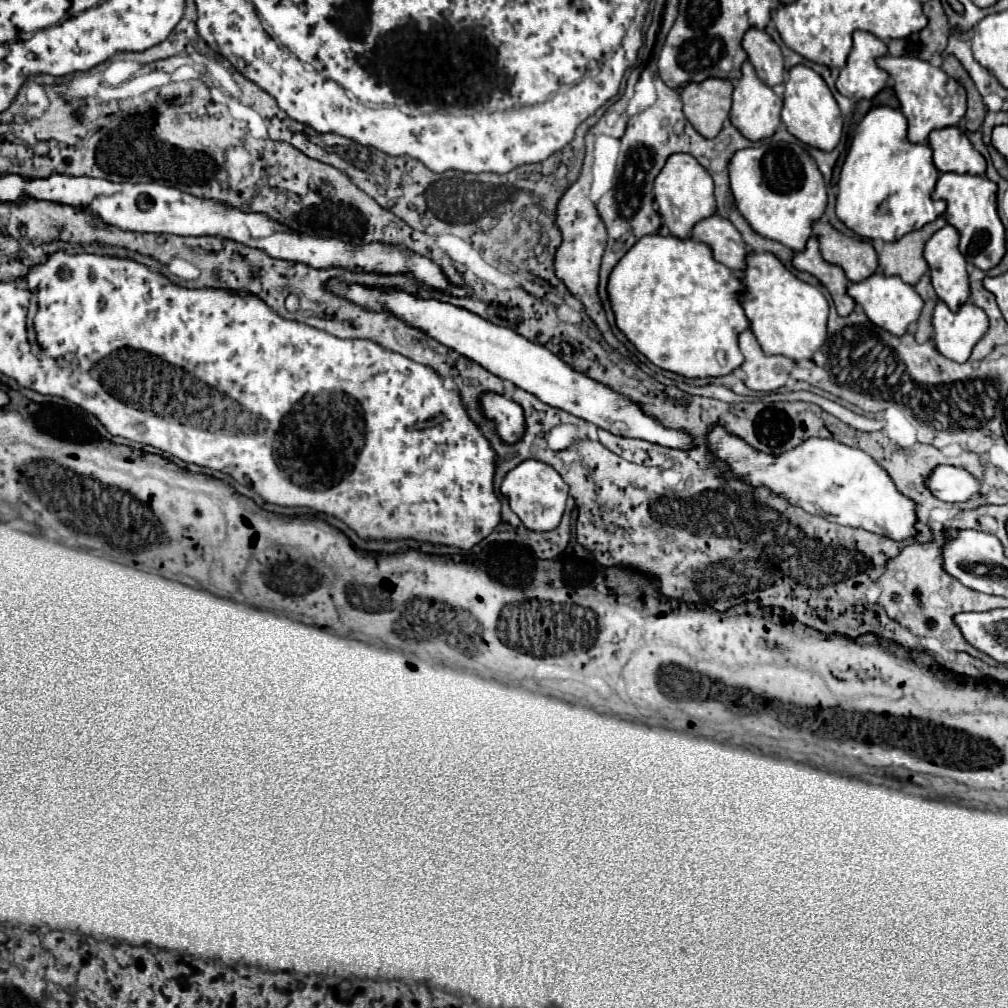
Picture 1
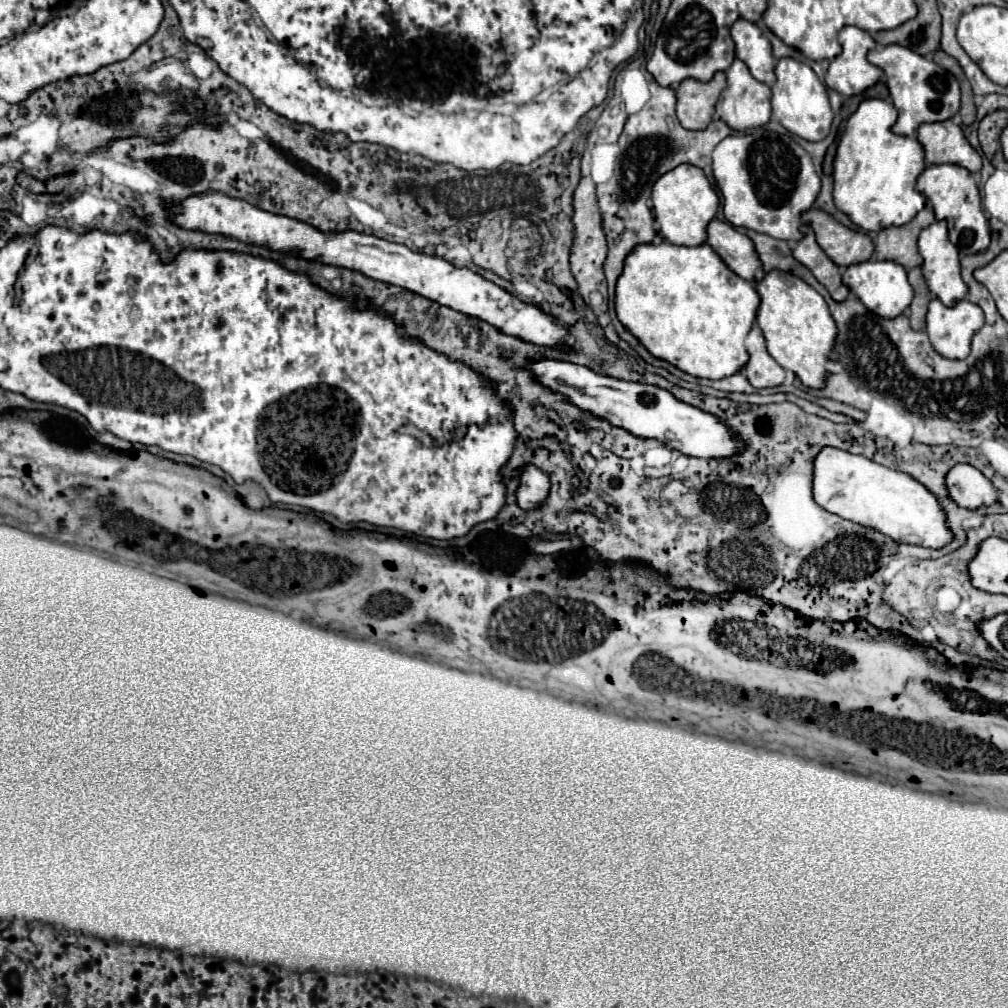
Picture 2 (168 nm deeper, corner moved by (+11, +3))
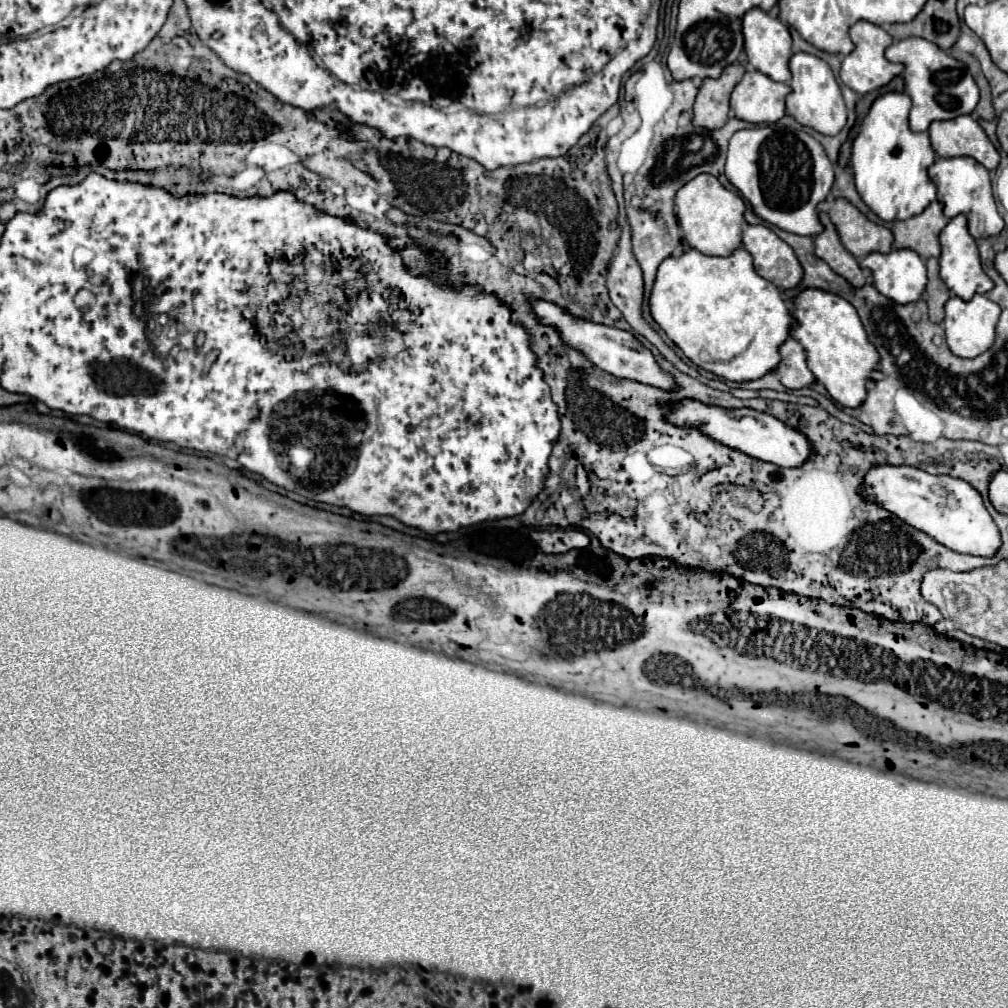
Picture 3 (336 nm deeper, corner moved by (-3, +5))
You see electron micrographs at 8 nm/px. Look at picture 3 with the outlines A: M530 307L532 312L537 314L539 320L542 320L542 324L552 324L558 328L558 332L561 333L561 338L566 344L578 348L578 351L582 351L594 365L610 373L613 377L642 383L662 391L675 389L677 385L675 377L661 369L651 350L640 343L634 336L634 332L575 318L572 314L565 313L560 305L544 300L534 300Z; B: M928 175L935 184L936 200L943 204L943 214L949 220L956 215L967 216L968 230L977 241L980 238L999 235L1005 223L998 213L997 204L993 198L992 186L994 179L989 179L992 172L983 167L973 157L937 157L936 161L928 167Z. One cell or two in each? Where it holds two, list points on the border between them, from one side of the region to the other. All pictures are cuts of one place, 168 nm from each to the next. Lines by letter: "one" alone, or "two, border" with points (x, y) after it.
A: one
B: one

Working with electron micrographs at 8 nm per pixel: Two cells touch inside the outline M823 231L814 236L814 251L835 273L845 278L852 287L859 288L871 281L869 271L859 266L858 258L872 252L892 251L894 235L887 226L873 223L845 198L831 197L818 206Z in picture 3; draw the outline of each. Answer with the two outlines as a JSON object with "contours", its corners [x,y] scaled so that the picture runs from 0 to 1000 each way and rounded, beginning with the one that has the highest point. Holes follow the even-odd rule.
{"contours":[[[[824,195],[812,204],[824,217],[834,241],[840,248],[853,256],[865,250],[885,249],[887,233],[880,224],[866,221],[838,196]]],[[[813,210],[813,212],[816,229],[808,234],[809,253],[818,259],[828,271],[838,276],[845,285],[856,285],[864,279],[862,269],[853,265],[851,256],[848,256],[834,241],[830,226],[818,210]]]]}

